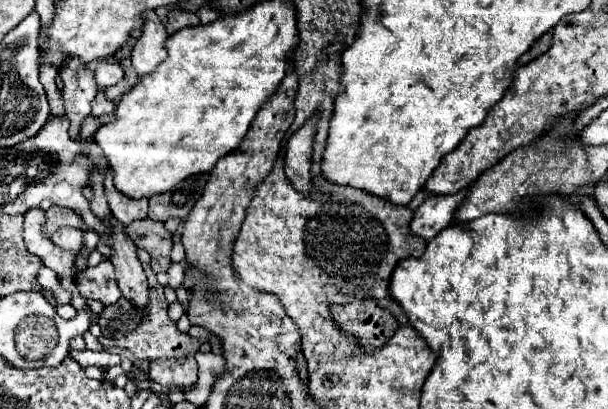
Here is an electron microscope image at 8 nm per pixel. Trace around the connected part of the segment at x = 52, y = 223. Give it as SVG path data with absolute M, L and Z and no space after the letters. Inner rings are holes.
M51 206L45 210L45 226L43 226L43 236L49 238L55 230L63 226L73 226L73 228L85 228L83 220L71 210L71 208L61 208L61 206Z

